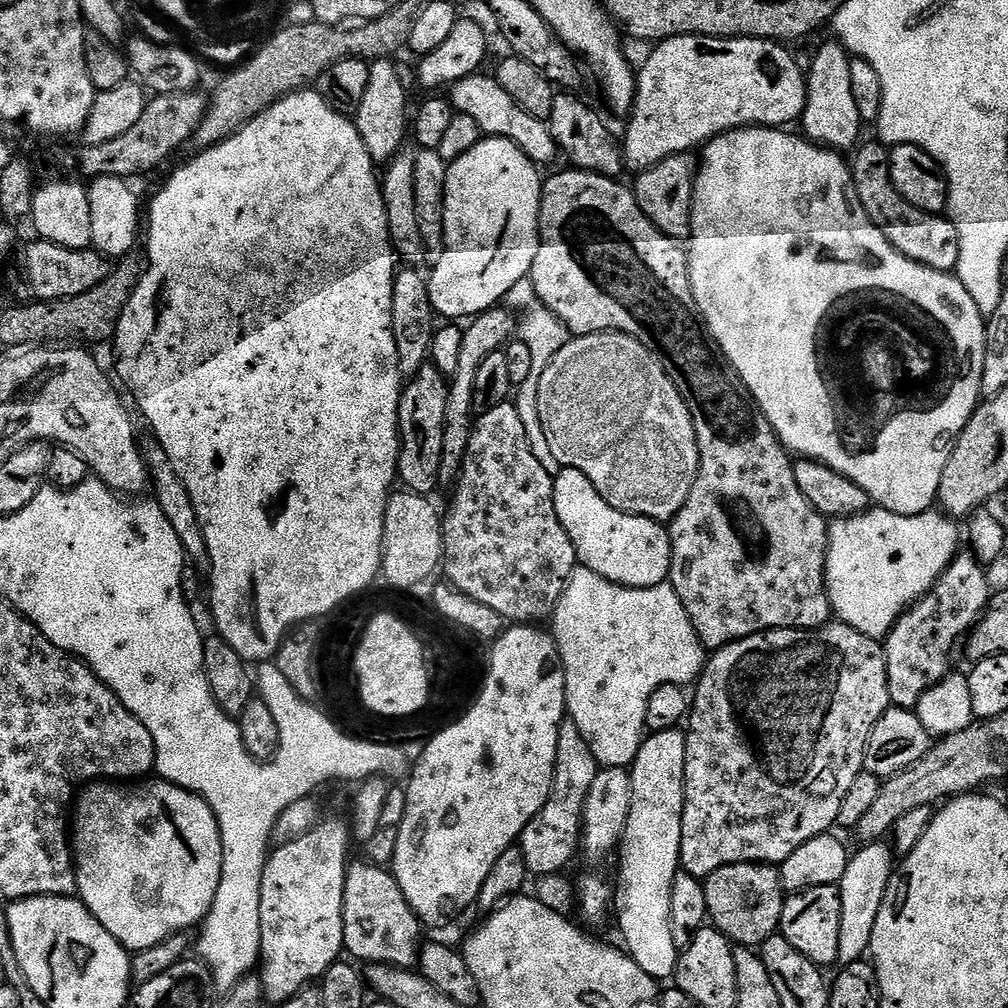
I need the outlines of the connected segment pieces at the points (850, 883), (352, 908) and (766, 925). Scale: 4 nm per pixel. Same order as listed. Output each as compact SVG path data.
M887 843L865 844L859 850L861 852L857 856L855 853L849 859L838 885L842 898L842 922L838 930L841 965L853 964L871 949L874 922L878 918L878 910L882 910L882 902L894 871L894 852Z
M367 862L349 863L344 883L344 947L353 961L412 968L422 947L420 931L420 919L410 910L406 894L402 894L396 877L387 867Z
M731 864L703 877L708 920L733 945L759 949L766 938L777 935L786 893L780 869L774 864Z

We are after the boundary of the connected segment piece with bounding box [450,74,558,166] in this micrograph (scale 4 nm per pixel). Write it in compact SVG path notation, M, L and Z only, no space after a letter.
M484 75L467 76L451 85L450 103L453 109L462 114L470 114L470 118L478 122L480 131L485 137L501 136L514 141L537 166L554 163L556 156L558 157L558 149L551 127L545 121L526 114L526 110L522 110L522 106L518 106L518 102L514 102L514 98L506 94L506 90L502 90L502 86L495 78Z

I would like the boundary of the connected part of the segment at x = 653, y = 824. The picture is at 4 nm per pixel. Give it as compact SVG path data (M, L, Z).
M680 730L654 732L645 739L636 755L636 763L631 765L632 805L628 815L628 826L620 839L620 888L618 884L618 904L620 900L620 936L628 940L626 951L650 978L657 982L669 979L676 971L678 949L674 934L668 930L668 894L678 871L678 853L682 846L682 810L684 809L684 738Z

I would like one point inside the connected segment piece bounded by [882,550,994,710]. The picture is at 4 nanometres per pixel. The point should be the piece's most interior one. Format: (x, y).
(918, 650)

